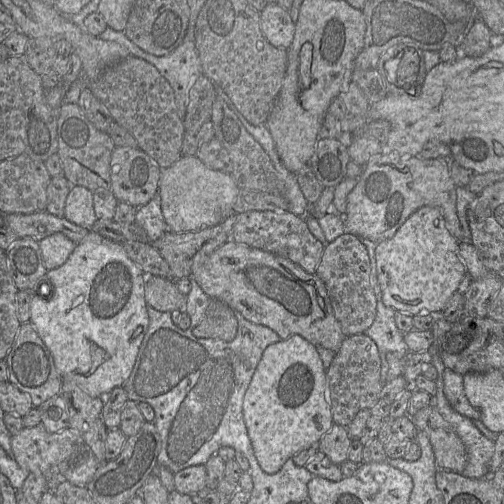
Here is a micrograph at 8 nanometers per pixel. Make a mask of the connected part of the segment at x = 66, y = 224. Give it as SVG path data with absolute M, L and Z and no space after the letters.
M47 211L5 214L1 216L1 225L12 231L18 238L31 237L38 242L60 232L78 244L90 232L89 229L80 227L65 217L57 217Z

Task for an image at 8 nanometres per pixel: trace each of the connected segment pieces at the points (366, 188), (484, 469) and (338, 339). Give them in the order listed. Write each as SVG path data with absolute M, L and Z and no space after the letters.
M396 151L379 154L365 164L357 185L348 194L345 214L340 215L344 215L347 233L379 243L392 238L417 209L431 206L439 210L451 235L463 242L466 238L457 216L456 187L450 176L449 159L401 156Z
M435 314L434 315L434 323L431 329L433 335L433 342L431 346L428 348L428 352L430 353L432 360L431 364L437 370L437 378L435 380L436 383L436 394L435 396L431 396L431 398L436 399L436 408L441 416L452 425L455 432L461 438L466 452L467 452L467 464L464 471L461 473L463 476L468 478L484 478L489 477L491 472L491 459L494 454L495 450L495 442L489 440L486 436L484 436L479 429L473 424L472 420L459 414L455 411L452 406L449 404L448 400L444 394L444 382L443 382L443 374L445 371L444 363L440 357L439 353L439 338L442 337L446 332L448 332L452 327L452 323L448 322L442 314Z
M229 240L204 259L193 262L189 278L194 278L210 298L225 302L248 321L270 328L282 340L299 335L314 346L336 353L346 338L334 316L323 281L315 273L309 274L299 265L281 256Z

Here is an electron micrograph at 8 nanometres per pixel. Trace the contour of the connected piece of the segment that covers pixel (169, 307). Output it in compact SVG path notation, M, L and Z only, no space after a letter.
M147 276L145 300L148 306L158 311L172 312L185 305L186 296L178 290L174 280Z

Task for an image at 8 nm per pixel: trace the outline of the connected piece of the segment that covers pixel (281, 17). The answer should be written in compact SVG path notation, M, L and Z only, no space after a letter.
M267 3L260 12L260 26L271 45L285 49L291 45L295 34L295 23L289 11L278 3Z

